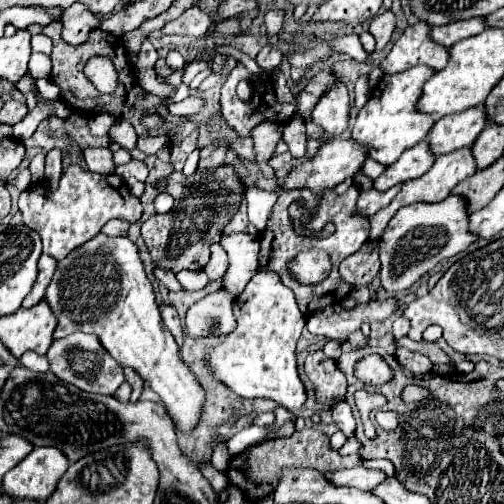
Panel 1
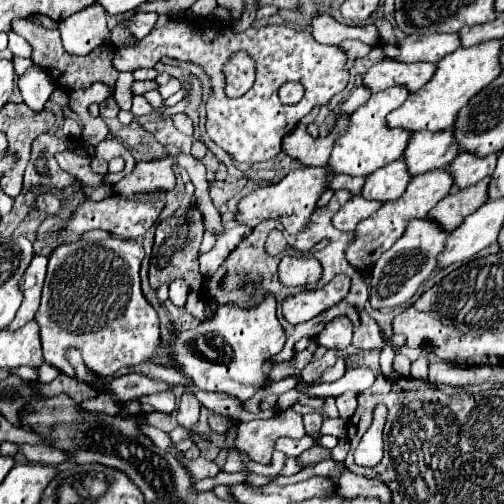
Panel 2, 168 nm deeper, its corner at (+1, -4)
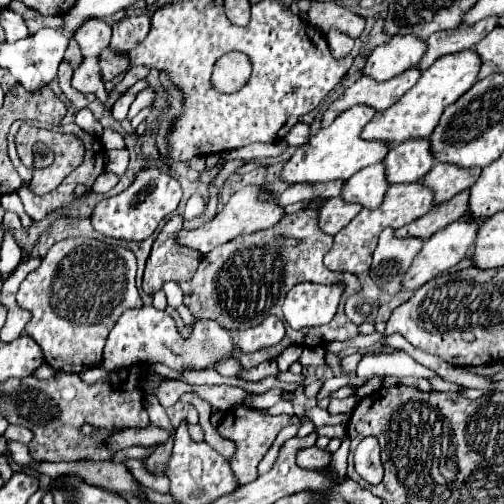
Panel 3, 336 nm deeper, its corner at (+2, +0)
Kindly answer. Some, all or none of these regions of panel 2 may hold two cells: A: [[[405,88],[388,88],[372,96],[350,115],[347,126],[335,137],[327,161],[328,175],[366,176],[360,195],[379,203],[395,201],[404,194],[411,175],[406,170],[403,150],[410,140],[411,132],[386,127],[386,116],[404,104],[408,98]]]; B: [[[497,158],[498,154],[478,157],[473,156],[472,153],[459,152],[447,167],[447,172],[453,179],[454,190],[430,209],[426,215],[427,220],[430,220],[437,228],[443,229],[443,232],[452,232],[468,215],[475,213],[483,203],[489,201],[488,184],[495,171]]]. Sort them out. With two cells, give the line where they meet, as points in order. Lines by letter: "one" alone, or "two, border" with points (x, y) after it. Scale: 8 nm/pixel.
A: two, border (402, 158), (388, 162), (366, 176)
B: two, border (490, 176), (485, 176), (464, 188), (454, 189)

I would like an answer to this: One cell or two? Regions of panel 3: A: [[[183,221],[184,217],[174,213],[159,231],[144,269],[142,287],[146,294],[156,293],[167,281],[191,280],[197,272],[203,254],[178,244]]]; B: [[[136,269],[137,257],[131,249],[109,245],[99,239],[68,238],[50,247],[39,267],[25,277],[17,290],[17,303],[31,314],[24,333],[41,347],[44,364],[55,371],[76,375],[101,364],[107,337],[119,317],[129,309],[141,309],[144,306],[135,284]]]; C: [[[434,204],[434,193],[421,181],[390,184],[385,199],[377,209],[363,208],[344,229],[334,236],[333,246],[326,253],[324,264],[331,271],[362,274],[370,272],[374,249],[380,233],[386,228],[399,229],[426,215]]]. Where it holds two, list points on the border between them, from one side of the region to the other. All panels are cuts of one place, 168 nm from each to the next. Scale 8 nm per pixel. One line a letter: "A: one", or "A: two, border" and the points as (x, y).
A: one
B: one
C: one

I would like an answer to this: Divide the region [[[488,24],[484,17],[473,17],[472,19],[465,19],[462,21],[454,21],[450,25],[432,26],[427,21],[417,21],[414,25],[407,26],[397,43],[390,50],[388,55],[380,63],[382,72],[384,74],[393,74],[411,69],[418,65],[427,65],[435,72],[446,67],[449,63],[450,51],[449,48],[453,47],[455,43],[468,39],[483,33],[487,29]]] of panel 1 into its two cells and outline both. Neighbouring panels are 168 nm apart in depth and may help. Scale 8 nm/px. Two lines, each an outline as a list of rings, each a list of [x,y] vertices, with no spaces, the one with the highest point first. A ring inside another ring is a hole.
[[[473,17],[462,21],[454,21],[450,25],[434,26],[432,36],[441,45],[453,47],[455,43],[483,33],[488,24],[484,17]]]
[[[417,21],[407,26],[397,43],[380,63],[384,74],[393,74],[411,69],[418,65],[427,65],[435,72],[449,63],[449,46],[441,45],[432,36],[434,26],[427,21]]]

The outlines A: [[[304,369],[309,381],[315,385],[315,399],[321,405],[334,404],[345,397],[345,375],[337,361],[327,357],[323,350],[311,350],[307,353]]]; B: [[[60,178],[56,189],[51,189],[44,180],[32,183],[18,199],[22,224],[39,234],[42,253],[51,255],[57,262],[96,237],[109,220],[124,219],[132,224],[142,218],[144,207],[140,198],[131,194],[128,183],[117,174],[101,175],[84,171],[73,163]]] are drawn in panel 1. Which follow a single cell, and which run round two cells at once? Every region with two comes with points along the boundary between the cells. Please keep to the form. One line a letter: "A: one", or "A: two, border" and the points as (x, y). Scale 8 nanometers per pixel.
A: one
B: one

